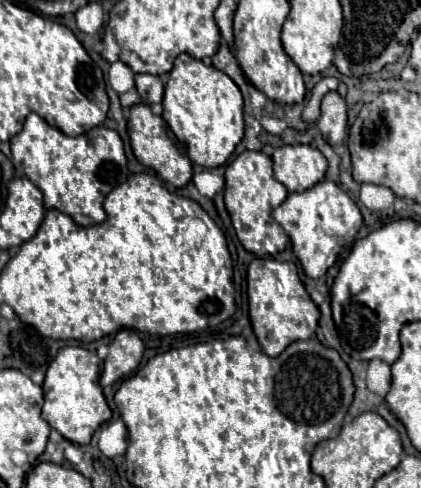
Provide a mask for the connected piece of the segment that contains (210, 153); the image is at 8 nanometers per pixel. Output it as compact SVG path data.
M181 53L169 73L163 99L163 119L179 141L187 145L187 155L201 167L219 167L235 151L244 137L244 102L239 87L219 69Z

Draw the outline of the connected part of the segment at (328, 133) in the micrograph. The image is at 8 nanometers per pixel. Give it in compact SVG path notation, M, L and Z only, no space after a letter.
M329 91L323 97L317 129L333 147L343 143L347 133L347 105L337 91Z

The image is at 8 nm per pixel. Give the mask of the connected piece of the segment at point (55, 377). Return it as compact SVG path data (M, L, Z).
M67 345L59 349L57 357L51 361L45 375L43 419L65 439L79 445L87 445L93 437L93 431L111 419L111 409L99 385L99 369L101 359L93 351L77 345Z

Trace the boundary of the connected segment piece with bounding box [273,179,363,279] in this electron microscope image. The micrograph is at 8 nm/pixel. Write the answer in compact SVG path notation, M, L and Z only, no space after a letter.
M327 179L303 193L291 193L273 211L273 219L289 235L293 243L293 253L301 261L305 273L313 279L323 277L327 269L337 261L337 257L353 245L355 235L363 225L363 217L357 203L337 183Z

